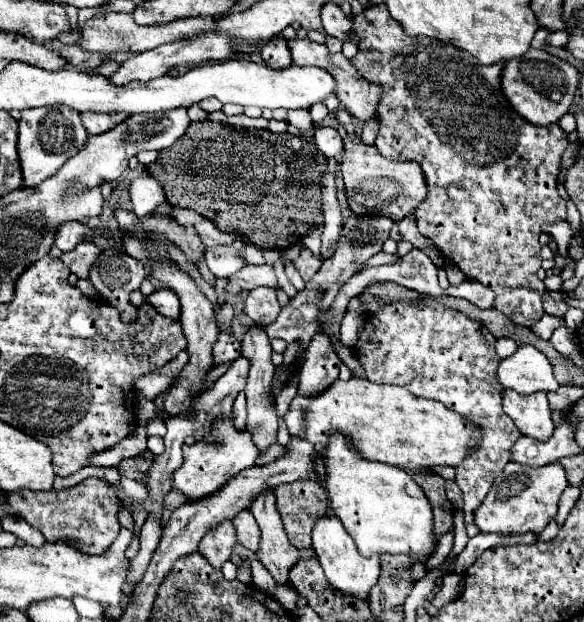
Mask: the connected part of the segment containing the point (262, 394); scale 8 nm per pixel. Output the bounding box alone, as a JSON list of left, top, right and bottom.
[241,325,277,451]

